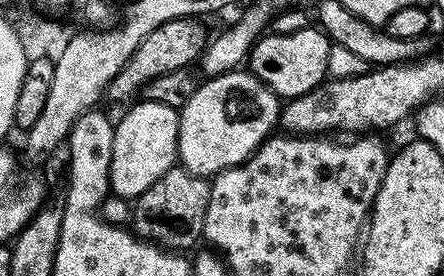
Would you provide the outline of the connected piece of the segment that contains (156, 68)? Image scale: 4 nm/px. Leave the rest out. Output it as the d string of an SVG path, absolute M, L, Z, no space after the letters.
M174 18L172 21L161 24L161 27L155 28L138 45L136 52L126 62L125 68L107 86L106 97L115 102L124 101L123 103L126 103L150 79L173 70L190 67L200 57L203 47L207 43L207 35L205 36L203 24L200 19Z

